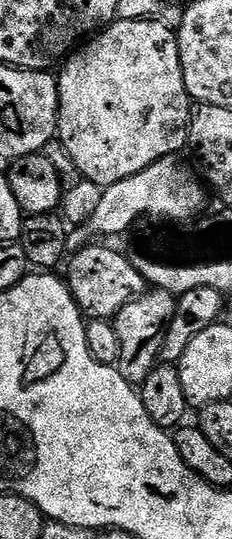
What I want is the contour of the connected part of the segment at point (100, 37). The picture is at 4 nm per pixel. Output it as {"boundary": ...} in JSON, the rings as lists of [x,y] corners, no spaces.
{"boundary":[[[113,20],[107,28],[95,33],[63,61],[58,72],[58,83],[58,140],[64,143],[73,166],[80,171],[79,175],[100,185],[101,189],[108,188],[114,182],[122,182],[146,170],[146,166],[167,156],[176,156],[188,148],[188,126],[192,122],[194,101],[182,78],[177,33],[162,22]]]}

